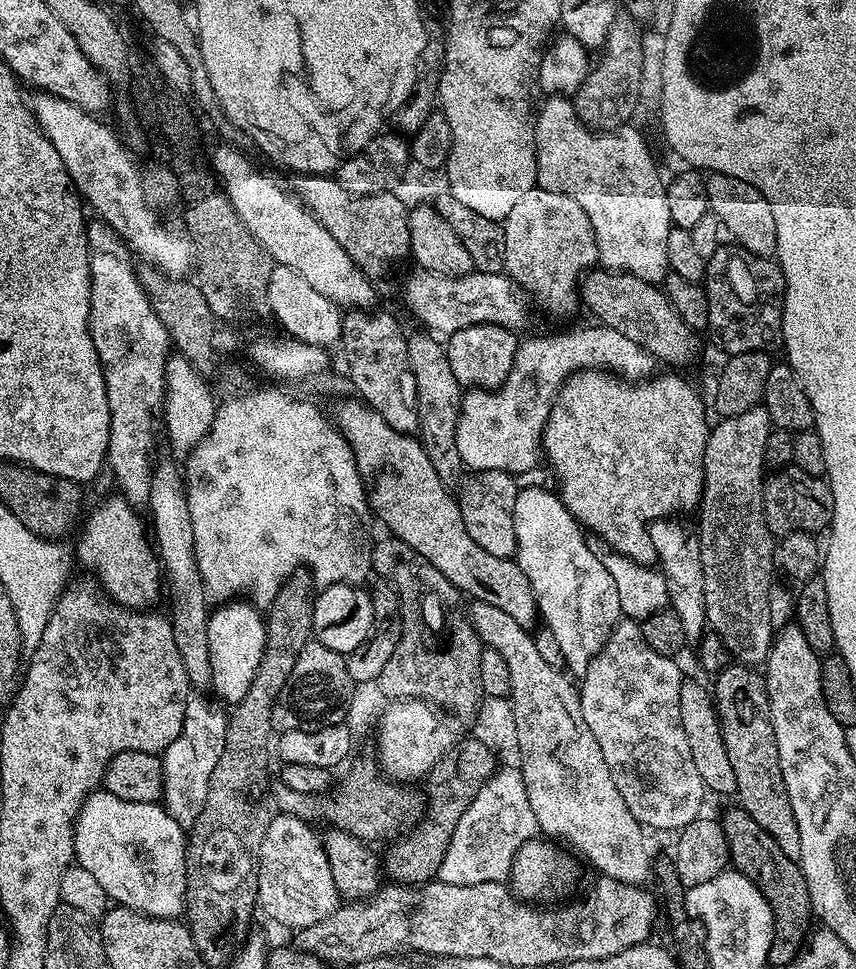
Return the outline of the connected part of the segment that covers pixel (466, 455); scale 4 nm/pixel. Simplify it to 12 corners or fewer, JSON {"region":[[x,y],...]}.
{"region":[[603,326],[516,345],[495,390],[460,401],[456,445],[472,472],[528,472],[565,380],[629,382],[654,358]]}

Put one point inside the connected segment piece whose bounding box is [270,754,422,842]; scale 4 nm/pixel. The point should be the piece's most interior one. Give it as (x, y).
(366, 804)

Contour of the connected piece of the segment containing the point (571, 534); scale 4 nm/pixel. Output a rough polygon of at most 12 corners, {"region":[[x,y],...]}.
{"region":[[524,487],[514,559],[567,671],[622,619],[614,578],[555,491]]}

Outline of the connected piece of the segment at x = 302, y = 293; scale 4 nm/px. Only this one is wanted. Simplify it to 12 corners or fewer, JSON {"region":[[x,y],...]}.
{"region":[[276,264],[268,312],[293,341],[327,349],[342,312],[302,274]]}

